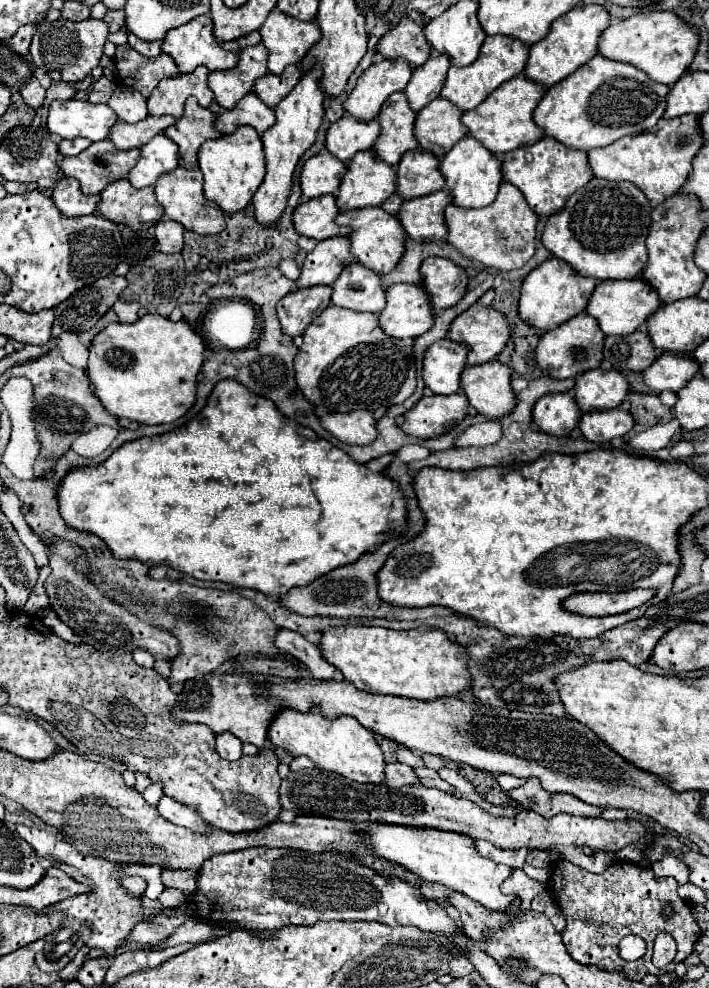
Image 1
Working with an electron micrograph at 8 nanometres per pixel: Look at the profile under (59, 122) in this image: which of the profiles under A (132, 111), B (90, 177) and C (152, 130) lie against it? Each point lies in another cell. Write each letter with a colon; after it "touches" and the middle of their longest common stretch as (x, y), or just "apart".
A: touches (112, 111)
B: touches (99, 140)
C: touches (111, 128)

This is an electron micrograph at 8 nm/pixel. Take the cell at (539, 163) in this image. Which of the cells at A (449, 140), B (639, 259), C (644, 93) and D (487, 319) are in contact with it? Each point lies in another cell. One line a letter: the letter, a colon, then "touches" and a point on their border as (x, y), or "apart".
A: apart
B: touches (569, 197)
C: touches (564, 144)
D: apart

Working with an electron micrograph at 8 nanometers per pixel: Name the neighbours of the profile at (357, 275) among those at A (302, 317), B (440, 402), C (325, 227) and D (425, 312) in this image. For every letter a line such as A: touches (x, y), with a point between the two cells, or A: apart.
A: touches (330, 294)
B: apart
C: apart
D: touches (385, 300)

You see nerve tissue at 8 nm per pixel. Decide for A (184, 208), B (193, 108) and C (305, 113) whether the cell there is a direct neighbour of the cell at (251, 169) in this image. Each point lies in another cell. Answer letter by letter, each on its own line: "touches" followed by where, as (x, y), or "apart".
A: touches (204, 192)
B: touches (200, 146)
C: touches (265, 167)

